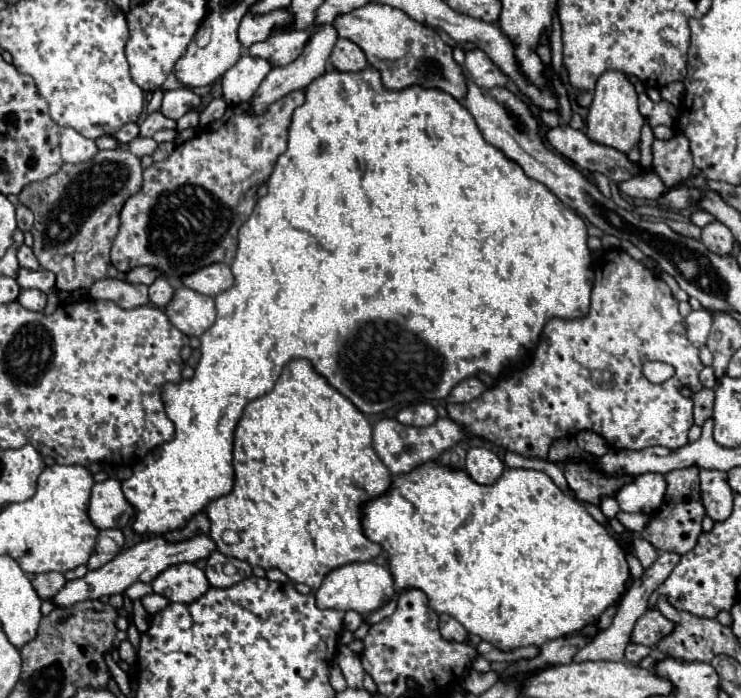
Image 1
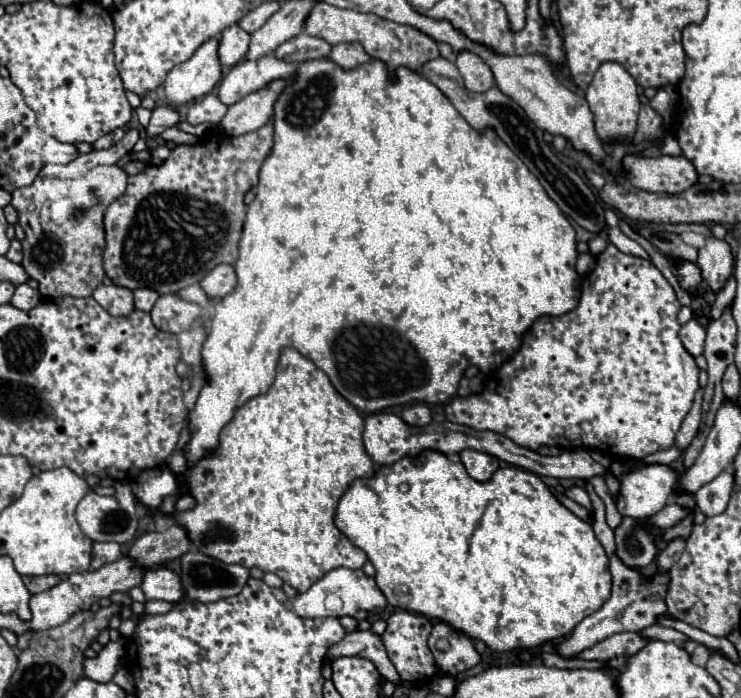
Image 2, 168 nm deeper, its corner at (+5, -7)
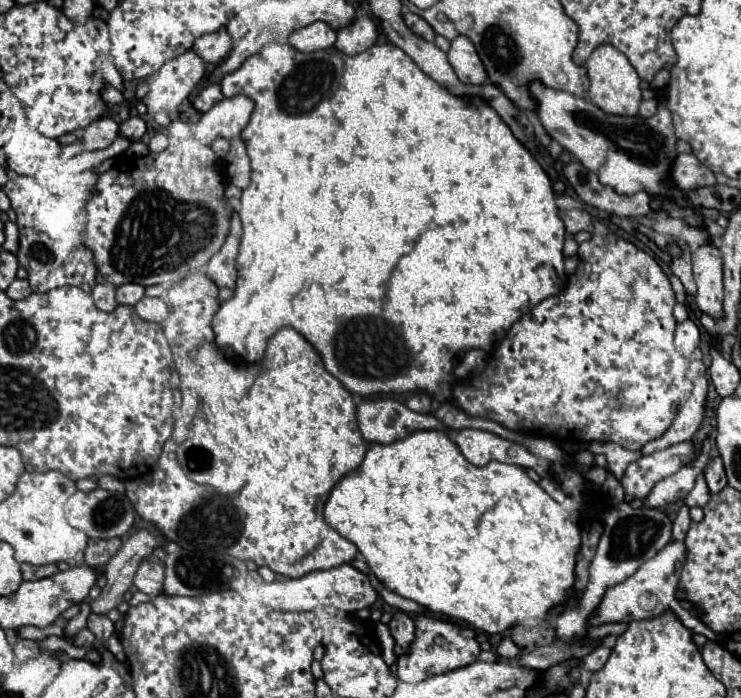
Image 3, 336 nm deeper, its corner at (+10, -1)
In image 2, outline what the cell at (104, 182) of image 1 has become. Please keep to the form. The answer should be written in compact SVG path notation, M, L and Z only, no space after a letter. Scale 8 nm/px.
M97 166L77 180L37 178L31 186L15 190L11 206L19 212L19 224L25 230L23 268L39 282L43 298L91 296L103 282L105 272L101 254L105 248L105 210L127 188L127 172L113 166Z

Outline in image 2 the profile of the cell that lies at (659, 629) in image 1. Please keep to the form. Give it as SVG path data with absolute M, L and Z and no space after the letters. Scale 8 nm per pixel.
M619 632L613 634L609 638L605 638L603 642L595 644L593 648L583 650L579 656L585 660L601 660L607 662L615 656L633 656L637 654L649 640L643 638L639 632Z

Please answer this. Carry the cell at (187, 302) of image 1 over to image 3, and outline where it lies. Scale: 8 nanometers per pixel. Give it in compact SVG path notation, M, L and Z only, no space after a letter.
M144 296L136 306L134 306L136 314L142 318L142 320L150 320L150 322L160 322L168 316L168 306L158 300L158 298L148 298Z

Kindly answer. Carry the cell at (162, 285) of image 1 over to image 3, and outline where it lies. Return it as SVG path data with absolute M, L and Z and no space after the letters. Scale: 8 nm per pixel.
M124 284L116 288L116 302L134 306L144 296L144 286L140 284Z

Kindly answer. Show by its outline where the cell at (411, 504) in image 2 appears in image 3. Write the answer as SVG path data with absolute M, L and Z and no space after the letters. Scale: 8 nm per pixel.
M416 430L408 434L404 440L396 440L392 444L376 444L376 442L368 444L364 462L350 474L346 474L332 488L330 498L324 506L324 520L338 534L342 534L352 544L356 544L368 568L388 590L408 600L414 600L432 612L462 620L488 634L506 632L512 624L524 618L546 618L552 606L564 604L568 598L576 598L572 586L574 586L574 554L580 548L580 526L570 520L568 510L564 510L556 500L552 500L520 466L502 464L502 462L490 462L486 466L470 464L444 430Z

